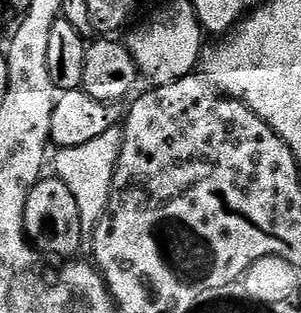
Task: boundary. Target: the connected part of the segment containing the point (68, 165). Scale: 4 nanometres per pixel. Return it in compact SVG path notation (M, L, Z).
M120 127L110 129L90 141L90 145L65 147L57 150L55 178L60 179L74 193L78 201L78 217L82 221L85 233L95 232L96 226L108 215L108 203L112 200L112 182L116 176L116 167L124 150L124 132Z

